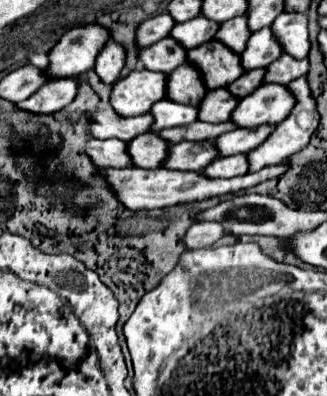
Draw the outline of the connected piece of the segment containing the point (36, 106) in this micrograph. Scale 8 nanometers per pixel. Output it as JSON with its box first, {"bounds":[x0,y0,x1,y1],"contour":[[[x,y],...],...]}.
{"bounds":[17,78,79,114],"contour":[[[57,78],[45,82],[33,96],[17,104],[23,110],[37,114],[51,114],[65,108],[79,90],[79,78]]]}

